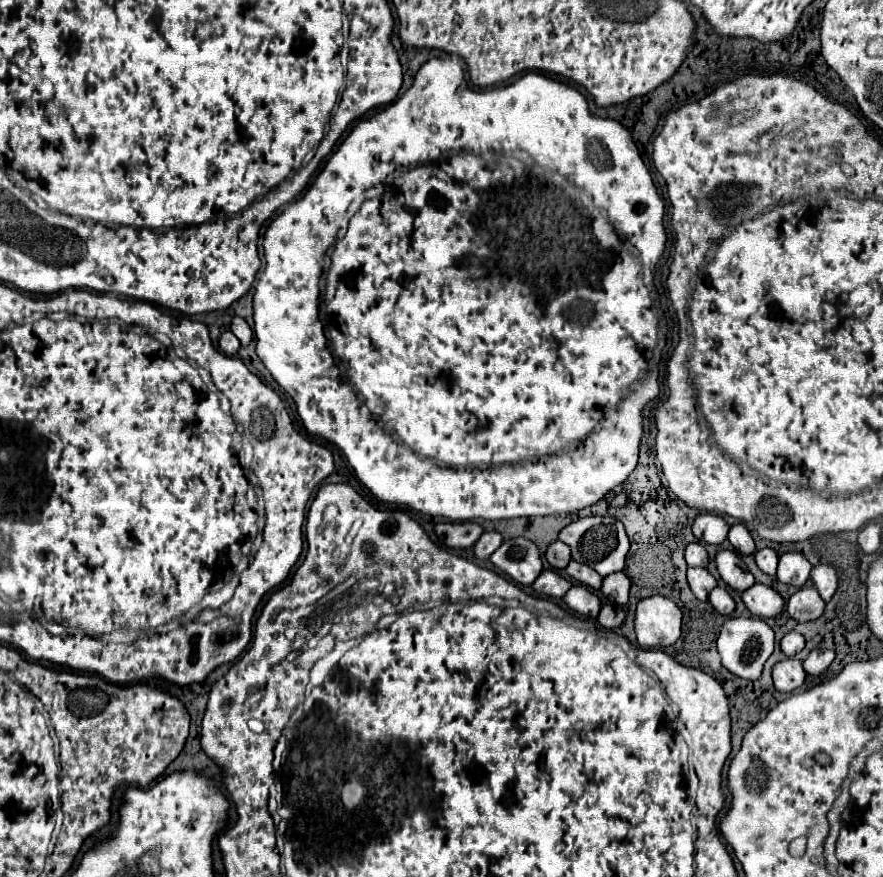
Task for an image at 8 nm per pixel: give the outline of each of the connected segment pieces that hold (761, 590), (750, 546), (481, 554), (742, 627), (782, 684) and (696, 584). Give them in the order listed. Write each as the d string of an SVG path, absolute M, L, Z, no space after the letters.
M753 584L741 594L745 606L751 610L753 616L761 618L771 618L777 616L783 608L783 598L769 586L763 584Z
M733 524L729 530L727 540L739 554L753 554L755 552L755 542L749 534L749 530L743 524Z
M495 530L483 532L481 538L479 538L479 540L475 542L475 546L473 546L475 556L481 558L481 560L487 560L487 558L501 546L501 542L503 542L503 538L501 538L499 532L495 532Z
M745 616L727 618L717 638L717 650L721 654L723 666L731 674L745 678L745 680L757 680L761 676L765 660L773 654L773 646L775 646L775 634L771 626L765 620L753 618L753 616L751 618L745 618Z
M787 658L773 666L773 682L779 692L791 692L805 682L803 664L797 658Z
M689 568L687 570L687 580L693 590L693 594L705 602L707 594L717 586L717 580L707 572L707 568Z

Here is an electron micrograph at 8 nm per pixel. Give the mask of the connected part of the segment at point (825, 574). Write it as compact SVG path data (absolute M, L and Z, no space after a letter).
M827 564L815 566L813 572L811 572L811 580L813 580L815 588L819 590L821 598L825 602L829 602L831 596L835 594L835 590L837 590L837 572L835 572L835 568L827 566Z

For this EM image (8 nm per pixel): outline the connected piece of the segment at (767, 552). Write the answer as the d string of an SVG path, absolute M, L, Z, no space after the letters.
M761 548L761 550L757 550L753 556L755 556L757 566L759 566L765 574L771 574L771 576L775 574L779 556L777 556L777 552L775 552L773 548Z

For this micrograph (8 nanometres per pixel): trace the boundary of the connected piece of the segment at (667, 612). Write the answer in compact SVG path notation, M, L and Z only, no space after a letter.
M649 596L635 608L637 644L643 648L673 646L681 634L681 610L665 596Z

